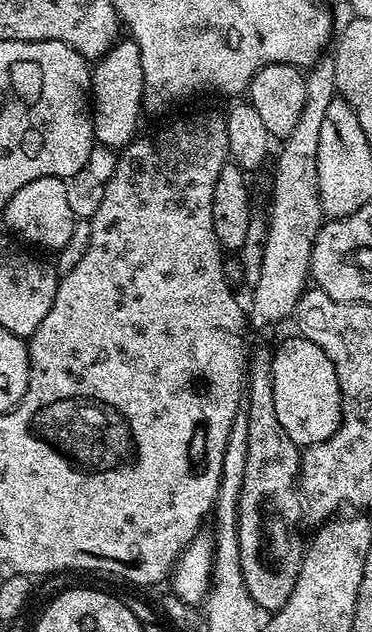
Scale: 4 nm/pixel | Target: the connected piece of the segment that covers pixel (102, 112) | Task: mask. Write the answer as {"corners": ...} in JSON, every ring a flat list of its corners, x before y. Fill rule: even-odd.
{"corners":[[124,37,94,63,91,72,91,101,93,132,98,145,122,148,132,142,137,134,135,129,139,126,139,114,144,113,141,52,134,38]]}

